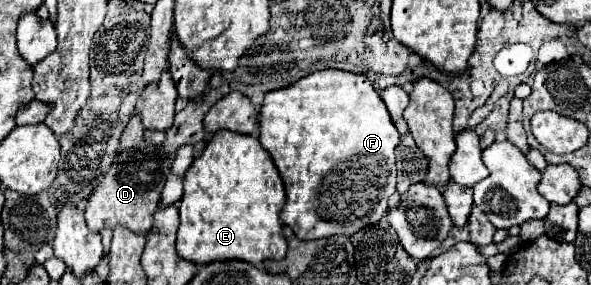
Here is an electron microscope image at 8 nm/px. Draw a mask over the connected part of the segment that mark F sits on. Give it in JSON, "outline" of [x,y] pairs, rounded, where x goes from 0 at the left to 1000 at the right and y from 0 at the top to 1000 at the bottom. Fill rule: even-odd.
{"outline":[[[548,242],[548,249],[531,249],[511,277],[504,277],[501,291],[477,305],[477,312],[464,312],[457,326],[450,326],[443,382],[440,382],[440,502],[443,516],[460,544],[474,621],[484,649],[484,719],[474,747],[474,768],[497,811],[501,832],[508,839],[545,839],[545,832],[562,832],[562,825],[599,825],[609,804],[633,789],[636,775],[646,768],[646,754],[653,747],[653,719],[657,719],[657,691],[670,670],[670,551],[667,551],[667,516],[677,495],[677,467],[670,460],[670,446],[663,439],[663,418],[653,389],[650,354],[643,347],[643,333],[636,326],[636,312],[629,305],[626,277],[619,263],[602,263],[592,249],[572,249],[572,242]]]}

